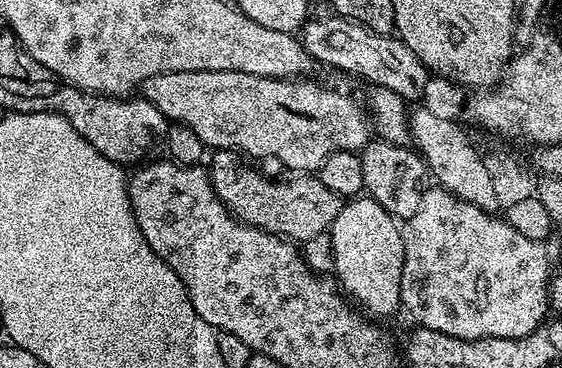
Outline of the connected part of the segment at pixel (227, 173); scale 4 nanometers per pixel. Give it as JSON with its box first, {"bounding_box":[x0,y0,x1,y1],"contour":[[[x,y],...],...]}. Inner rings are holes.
{"bounding_box":[207,149,342,244],"contour":[[[216,149],[207,166],[211,185],[229,212],[242,223],[265,229],[297,244],[330,229],[340,212],[342,197],[333,193],[313,174],[299,174],[275,182],[253,168],[245,168],[242,155],[236,149]],[[212,156],[212,158],[211,158]],[[211,160],[211,164],[210,164]]]}

